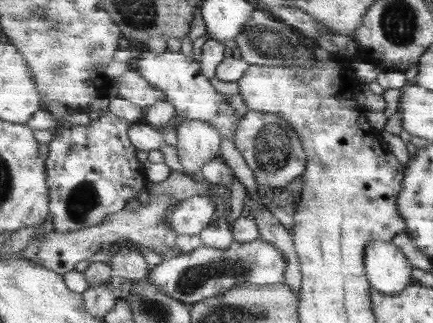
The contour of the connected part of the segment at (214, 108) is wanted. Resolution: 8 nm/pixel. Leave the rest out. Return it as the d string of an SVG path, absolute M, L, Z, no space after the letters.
M146 45L141 47L143 47L143 56L135 61L133 69L137 69L153 87L164 91L165 98L176 108L177 116L187 120L209 122L217 128L222 139L230 138L234 142L242 119L237 117L237 109L229 105L229 96L213 89L209 78L202 74L199 63L193 57L187 57L180 52L173 53L167 49L165 54L157 56L153 55Z

